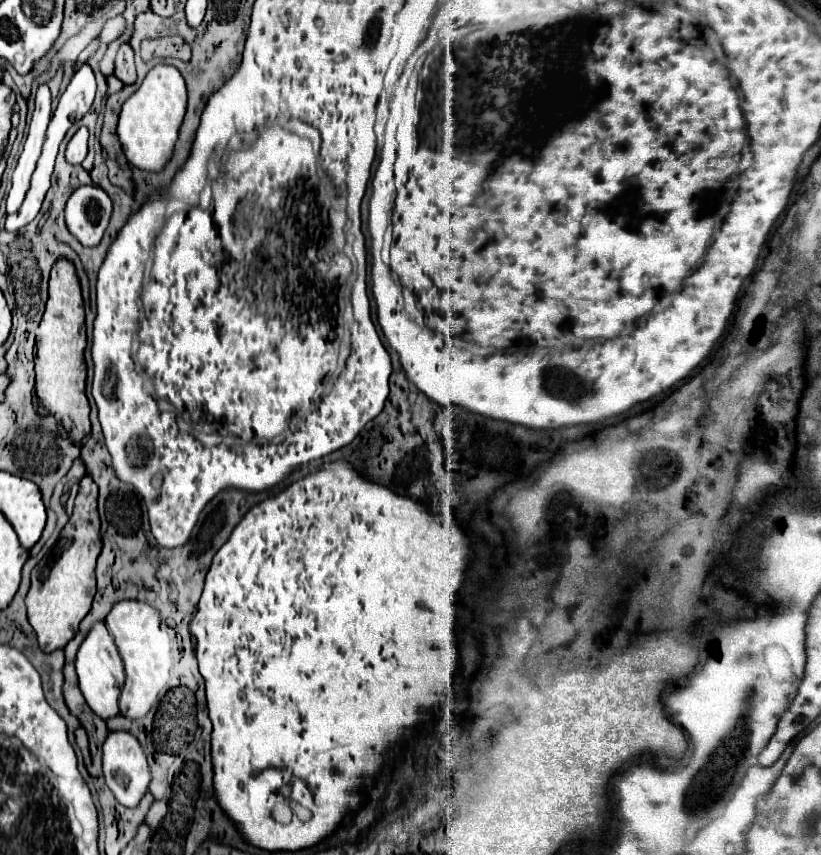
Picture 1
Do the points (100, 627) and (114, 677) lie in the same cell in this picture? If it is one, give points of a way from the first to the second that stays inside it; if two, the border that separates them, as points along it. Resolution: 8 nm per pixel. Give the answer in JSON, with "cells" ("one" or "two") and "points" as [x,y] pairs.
{"cells":"one","points":[[93,659]]}

